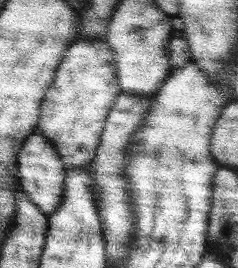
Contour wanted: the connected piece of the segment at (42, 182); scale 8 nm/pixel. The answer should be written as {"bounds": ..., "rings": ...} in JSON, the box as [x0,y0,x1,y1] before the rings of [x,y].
{"bounds":[20,130,67,214],"rings":[[[42,130],[37,131],[28,138],[22,152],[20,152],[21,183],[28,196],[32,198],[46,212],[53,214],[63,203],[67,193],[67,166],[64,165],[63,154]]]}

